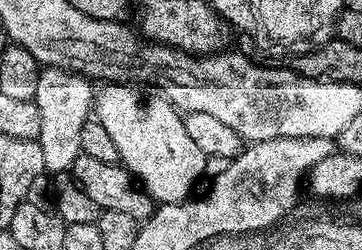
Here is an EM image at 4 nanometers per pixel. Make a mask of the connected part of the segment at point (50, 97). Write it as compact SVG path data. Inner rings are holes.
M41 68L36 92L38 115L42 115L42 131L39 143L42 147L42 163L49 174L67 173L74 159L80 157L82 127L94 113L94 88L89 78L71 69Z

